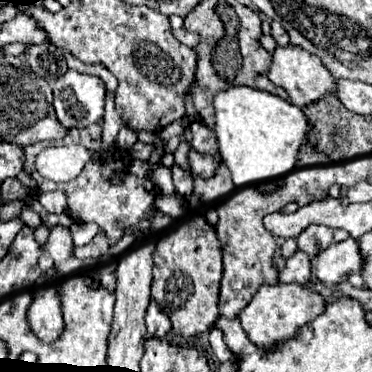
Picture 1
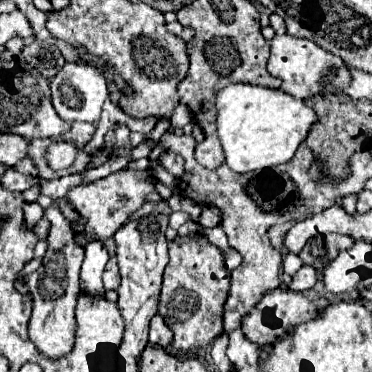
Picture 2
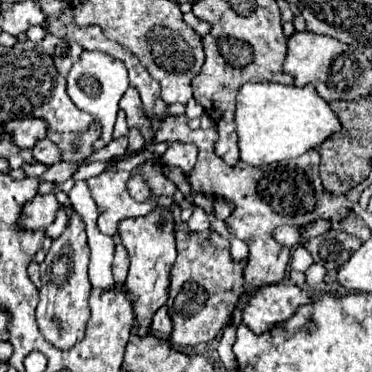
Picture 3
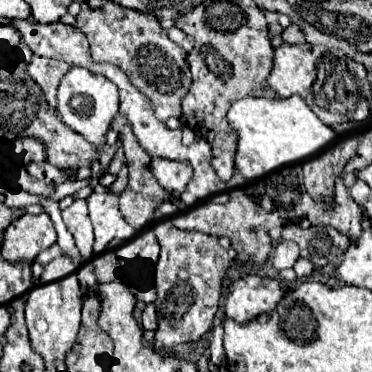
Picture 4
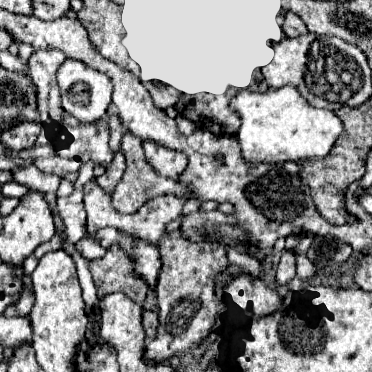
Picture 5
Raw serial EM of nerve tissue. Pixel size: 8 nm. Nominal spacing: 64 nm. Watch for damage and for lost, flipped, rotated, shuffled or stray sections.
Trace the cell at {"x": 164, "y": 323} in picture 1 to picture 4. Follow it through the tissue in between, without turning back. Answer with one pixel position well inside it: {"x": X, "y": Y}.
{"x": 149, "y": 316}

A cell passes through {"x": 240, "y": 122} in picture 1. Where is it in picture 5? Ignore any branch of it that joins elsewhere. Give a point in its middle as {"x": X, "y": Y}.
{"x": 278, "y": 126}

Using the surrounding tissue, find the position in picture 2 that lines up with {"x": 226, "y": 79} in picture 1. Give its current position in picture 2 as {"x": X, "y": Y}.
{"x": 224, "y": 73}

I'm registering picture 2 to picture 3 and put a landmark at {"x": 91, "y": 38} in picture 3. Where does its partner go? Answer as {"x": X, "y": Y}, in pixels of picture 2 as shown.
{"x": 73, "y": 49}

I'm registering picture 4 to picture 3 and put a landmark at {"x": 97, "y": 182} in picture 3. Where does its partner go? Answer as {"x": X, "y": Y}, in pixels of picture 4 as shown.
{"x": 90, "y": 204}

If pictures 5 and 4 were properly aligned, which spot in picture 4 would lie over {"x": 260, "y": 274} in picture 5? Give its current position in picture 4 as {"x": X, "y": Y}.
{"x": 255, "y": 264}

